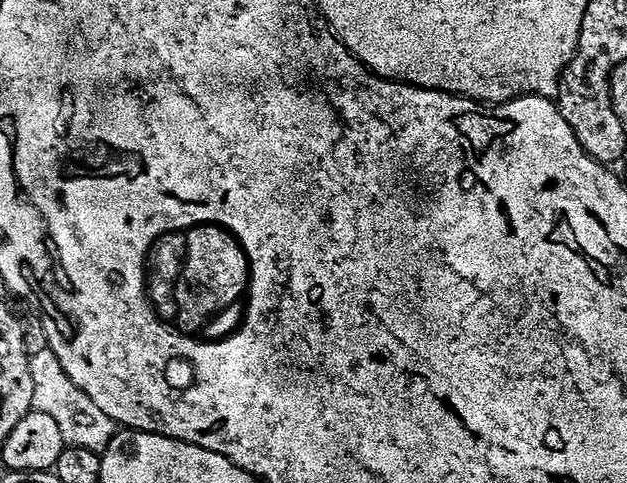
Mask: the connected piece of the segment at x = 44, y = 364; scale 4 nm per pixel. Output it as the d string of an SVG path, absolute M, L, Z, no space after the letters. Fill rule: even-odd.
M45 348L40 350L40 354L31 356L30 373L33 411L51 416L60 429L63 445L84 446L84 450L102 453L114 436L116 421L104 414L104 410L100 410L100 406L96 406L96 402L92 402L92 398L88 398L88 394L84 394L84 390L76 386L72 378L68 378L68 374L64 374L64 366L60 366L56 354L52 354L50 348Z

